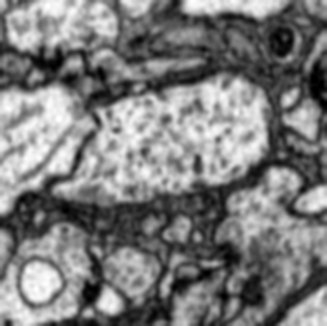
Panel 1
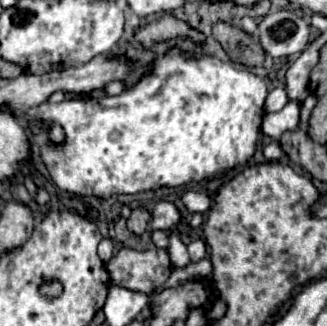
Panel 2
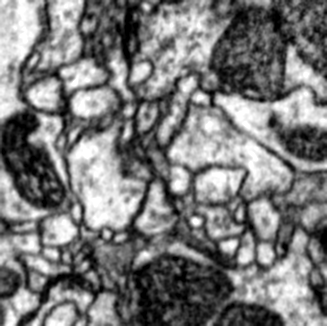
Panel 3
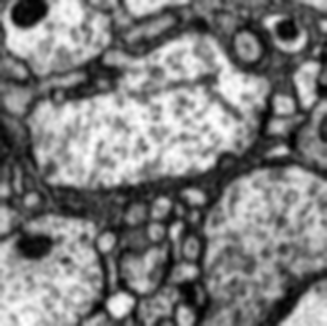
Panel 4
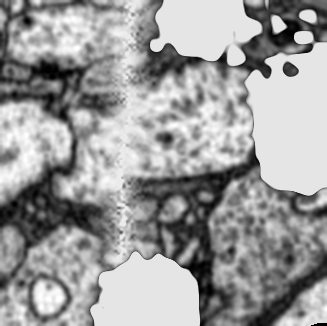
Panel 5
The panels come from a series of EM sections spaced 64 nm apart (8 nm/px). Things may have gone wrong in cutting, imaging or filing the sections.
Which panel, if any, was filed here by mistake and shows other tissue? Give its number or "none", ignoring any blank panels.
3

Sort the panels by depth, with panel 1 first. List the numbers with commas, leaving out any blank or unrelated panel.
1, 5, 2, 4

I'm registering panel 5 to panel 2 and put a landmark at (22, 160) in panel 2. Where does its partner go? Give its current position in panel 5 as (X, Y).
(25, 170)

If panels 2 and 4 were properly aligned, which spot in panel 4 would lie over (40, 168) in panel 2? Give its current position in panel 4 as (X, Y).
(35, 175)

